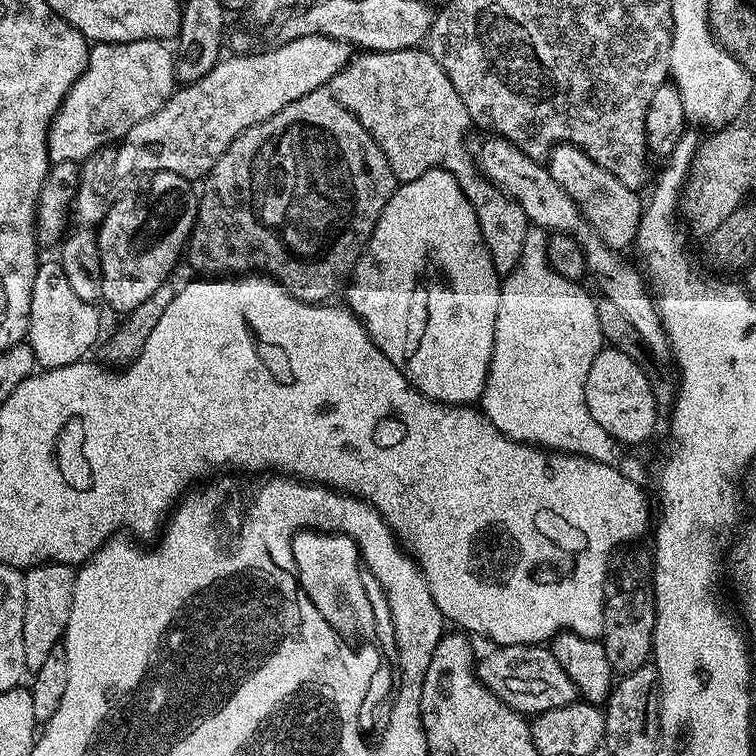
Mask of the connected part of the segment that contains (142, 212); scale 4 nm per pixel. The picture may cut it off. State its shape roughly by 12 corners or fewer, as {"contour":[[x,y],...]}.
{"contour":[[157,172],[95,229],[100,296],[127,314],[196,225],[193,181]]}

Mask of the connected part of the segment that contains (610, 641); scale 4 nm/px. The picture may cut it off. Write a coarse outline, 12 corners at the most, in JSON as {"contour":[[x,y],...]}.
{"contour":[[619,553],[604,582],[602,643],[613,673],[651,661],[650,556]]}

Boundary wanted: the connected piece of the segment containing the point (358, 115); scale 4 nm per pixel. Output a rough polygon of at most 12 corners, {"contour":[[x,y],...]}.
{"contour":[[420,46],[361,51],[333,98],[397,181],[460,183],[497,273],[530,230],[468,149],[470,121]]}

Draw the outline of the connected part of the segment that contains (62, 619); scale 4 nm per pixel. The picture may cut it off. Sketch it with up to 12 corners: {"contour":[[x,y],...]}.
{"contour":[[71,564],[23,573],[22,654],[35,674],[64,639]]}

